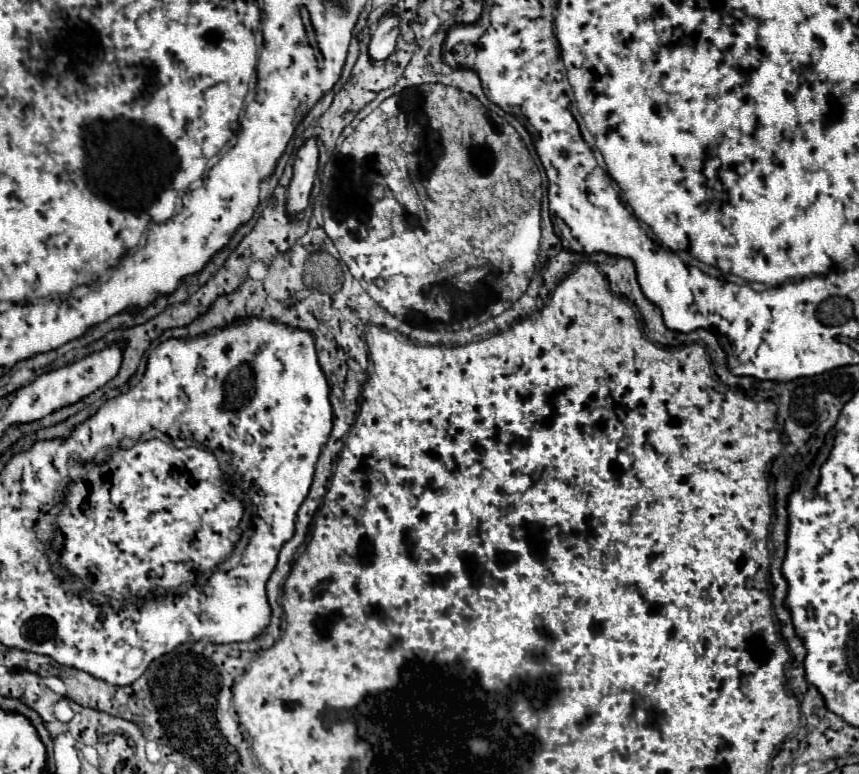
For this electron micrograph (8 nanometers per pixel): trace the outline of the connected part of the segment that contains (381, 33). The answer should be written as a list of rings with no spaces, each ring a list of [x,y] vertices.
[[[394,14],[382,16],[382,20],[378,22],[378,26],[372,32],[372,40],[368,46],[370,62],[386,60],[394,52],[396,38],[398,38],[398,18]]]

